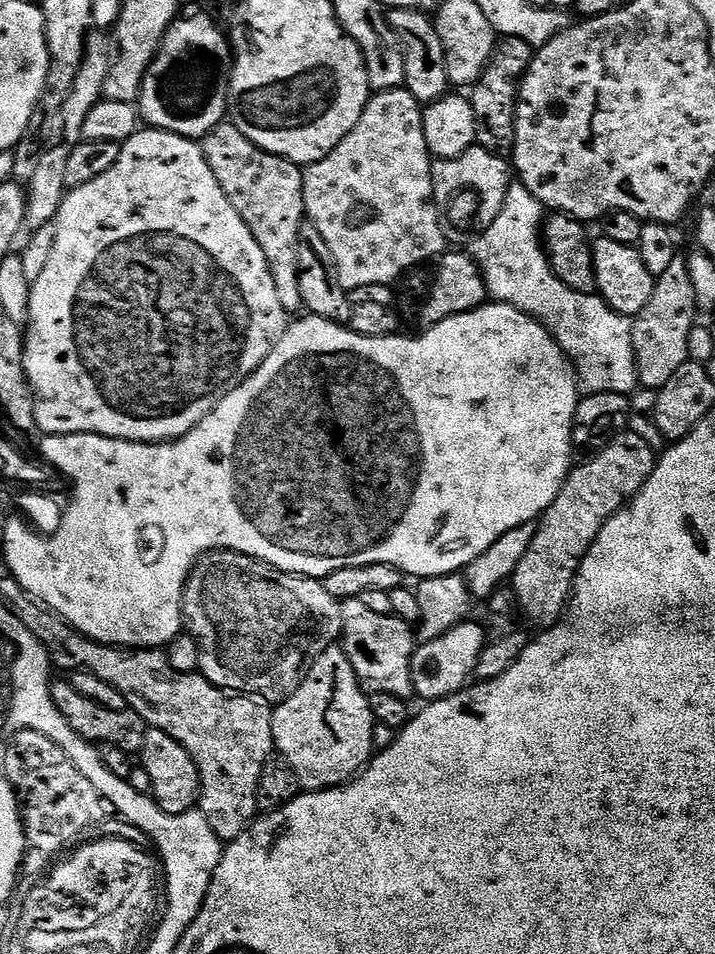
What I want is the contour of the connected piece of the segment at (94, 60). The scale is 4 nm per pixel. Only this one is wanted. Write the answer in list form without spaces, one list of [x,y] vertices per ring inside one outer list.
[[[89,31],[88,38],[84,41],[84,61],[80,64],[78,74],[74,78],[74,86],[66,98],[66,102],[60,107],[60,135],[62,134],[65,144],[63,146],[51,145],[39,156],[36,172],[30,179],[26,190],[28,197],[26,217],[23,219],[22,228],[17,231],[17,236],[13,237],[11,253],[24,252],[27,246],[30,246],[34,230],[41,229],[42,226],[55,221],[56,214],[67,193],[66,167],[67,159],[70,158],[70,150],[81,142],[80,131],[82,122],[86,122],[86,114],[90,114],[90,110],[94,110],[96,103],[104,96],[104,83],[114,66],[118,51],[115,39],[109,33],[107,36],[104,32],[96,31]]]

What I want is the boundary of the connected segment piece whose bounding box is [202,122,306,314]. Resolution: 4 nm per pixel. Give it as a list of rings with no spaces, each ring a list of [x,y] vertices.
[[[231,122],[220,124],[203,137],[202,147],[210,170],[214,170],[214,178],[218,178],[218,186],[222,186],[226,198],[230,198],[230,206],[238,210],[242,222],[250,226],[254,242],[258,242],[262,254],[266,254],[268,269],[274,278],[274,290],[278,290],[278,302],[282,302],[284,311],[289,314],[301,311],[304,299],[298,282],[298,254],[300,226],[306,220],[301,165],[254,146],[254,142],[250,142],[250,138]]]

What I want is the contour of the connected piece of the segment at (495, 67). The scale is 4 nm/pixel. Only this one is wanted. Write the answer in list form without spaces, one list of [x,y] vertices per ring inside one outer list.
[[[505,36],[497,39],[496,49],[492,51],[486,70],[478,82],[470,89],[470,99],[474,106],[476,119],[476,144],[490,150],[496,156],[511,157],[516,133],[516,101],[520,94],[520,81],[524,71],[530,66],[534,55],[531,44],[522,42],[522,38]]]

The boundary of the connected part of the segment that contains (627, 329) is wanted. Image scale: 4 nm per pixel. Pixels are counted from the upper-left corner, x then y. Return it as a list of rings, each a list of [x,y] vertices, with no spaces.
[[[516,182],[506,194],[502,214],[471,241],[470,255],[480,268],[495,303],[509,304],[534,316],[556,339],[556,345],[572,362],[578,384],[587,395],[613,392],[628,396],[640,379],[634,354],[632,320],[618,314],[600,295],[587,296],[570,290],[555,274],[542,243],[546,209],[530,190]]]

